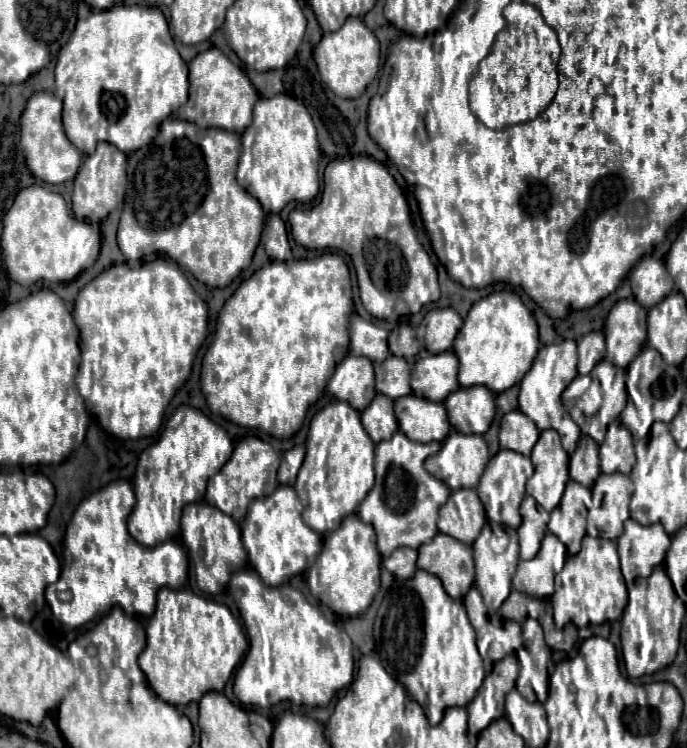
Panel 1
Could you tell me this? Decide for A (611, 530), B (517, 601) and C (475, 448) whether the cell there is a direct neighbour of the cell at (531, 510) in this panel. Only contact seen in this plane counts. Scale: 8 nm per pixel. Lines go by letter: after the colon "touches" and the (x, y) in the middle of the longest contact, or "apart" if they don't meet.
A: apart
B: apart
C: apart

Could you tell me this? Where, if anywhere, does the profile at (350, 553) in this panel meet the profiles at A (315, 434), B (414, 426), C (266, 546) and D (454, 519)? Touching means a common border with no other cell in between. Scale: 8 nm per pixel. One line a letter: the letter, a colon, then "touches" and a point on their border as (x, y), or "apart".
A: touches (339, 524)
B: apart
C: touches (317, 556)
D: apart

